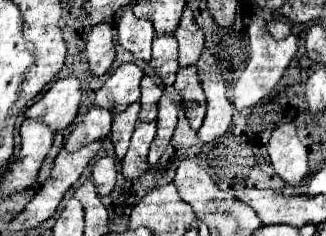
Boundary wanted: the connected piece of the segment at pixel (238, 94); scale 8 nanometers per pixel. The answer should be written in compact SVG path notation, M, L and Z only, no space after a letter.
M249 24L249 42L251 42L251 54L249 54L247 66L241 72L239 80L233 84L233 98L235 98L233 104L237 110L255 106L263 96L267 96L275 88L275 84L285 74L285 70L291 64L291 60L297 52L297 46L299 46L299 38L295 34L289 34L283 40L275 40L267 32L267 28L255 28L255 24Z

